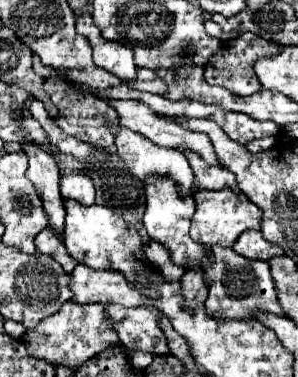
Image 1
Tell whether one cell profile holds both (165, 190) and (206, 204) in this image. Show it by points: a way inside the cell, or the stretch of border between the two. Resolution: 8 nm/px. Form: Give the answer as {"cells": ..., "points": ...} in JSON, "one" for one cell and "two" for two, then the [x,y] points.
{"cells":"two","points":[[193,195],[196,210],[191,222],[190,237],[196,243],[204,244],[208,247],[212,245],[222,246],[223,248],[233,247]]}

